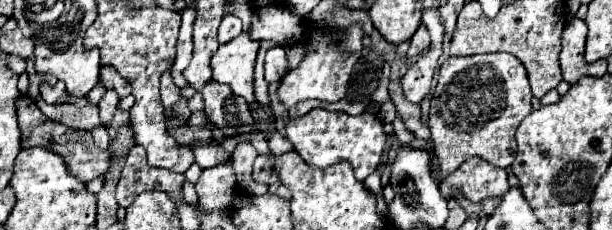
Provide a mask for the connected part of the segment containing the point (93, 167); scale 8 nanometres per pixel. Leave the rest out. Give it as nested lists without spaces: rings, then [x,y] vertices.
[[[20,94],[16,98],[16,108],[18,108],[18,126],[22,132],[22,148],[34,148],[42,146],[58,156],[64,158],[68,172],[78,178],[80,182],[90,182],[98,176],[104,176],[108,170],[108,150],[98,150],[94,146],[92,134],[86,130],[74,130],[66,128],[64,124],[58,124],[54,120],[48,120],[36,106],[34,100],[30,100],[26,94]]]

